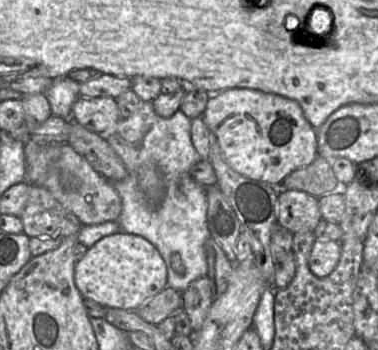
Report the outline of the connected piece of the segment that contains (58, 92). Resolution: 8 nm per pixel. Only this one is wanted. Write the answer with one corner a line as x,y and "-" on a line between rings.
68,76
53,79
51,86
44,93
52,115
71,119
73,104
80,97
79,85
80,83

